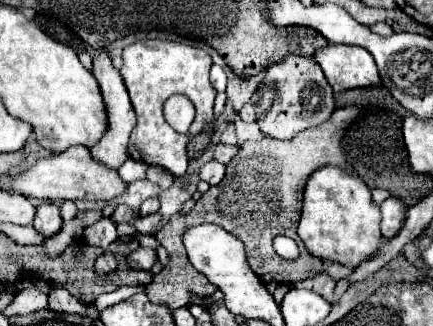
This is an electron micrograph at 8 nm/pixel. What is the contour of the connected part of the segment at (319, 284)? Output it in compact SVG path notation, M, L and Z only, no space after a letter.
M317 274L315 278L309 278L309 280L301 280L299 288L307 288L307 290L313 290L317 294L321 294L325 300L331 300L333 298L333 290L335 290L335 280L329 276L329 274Z

